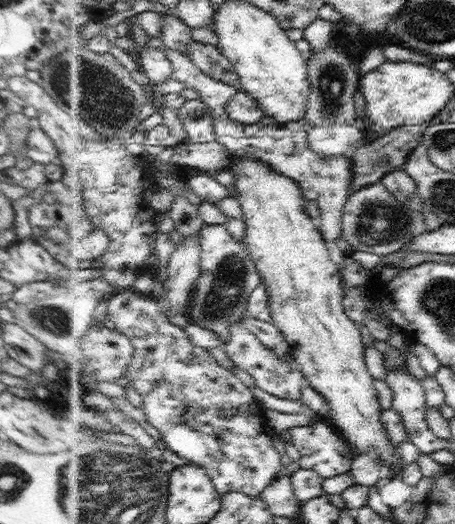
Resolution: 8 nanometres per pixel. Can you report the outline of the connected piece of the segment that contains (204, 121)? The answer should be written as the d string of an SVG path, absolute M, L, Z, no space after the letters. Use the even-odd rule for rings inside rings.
M203 99L188 100L180 112L191 133L190 141L211 142L217 139L216 118Z

